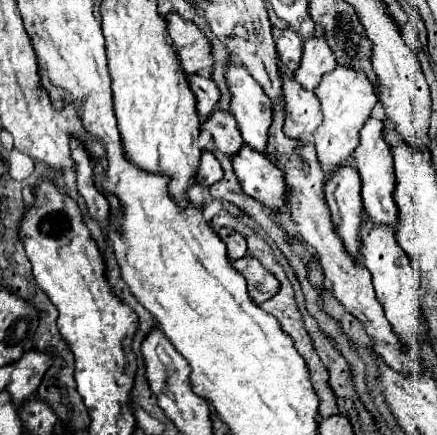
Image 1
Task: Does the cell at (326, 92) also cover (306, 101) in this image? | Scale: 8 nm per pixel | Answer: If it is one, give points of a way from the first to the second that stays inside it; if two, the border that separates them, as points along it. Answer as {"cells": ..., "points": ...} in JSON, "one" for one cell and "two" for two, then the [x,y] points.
{"cells":"two","points":[[311,139],[314,134],[314,131],[318,129],[323,119],[323,113],[321,110],[319,99],[318,97],[316,97],[316,94],[314,92]]}

